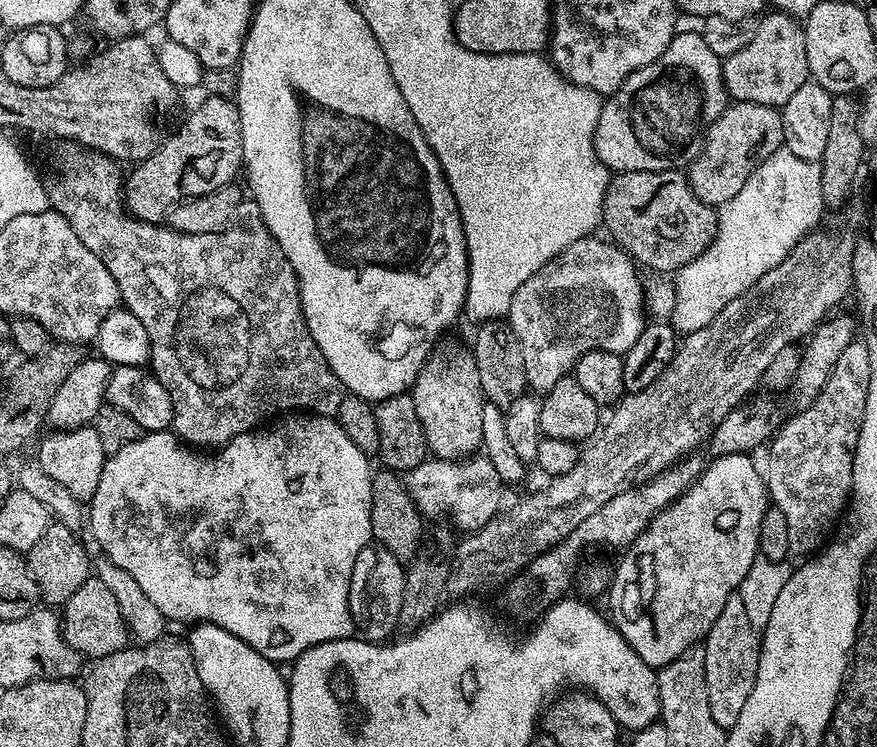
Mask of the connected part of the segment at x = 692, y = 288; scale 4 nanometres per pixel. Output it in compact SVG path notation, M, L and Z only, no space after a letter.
M786 147L770 154L746 178L746 186L730 202L719 205L716 236L706 251L675 272L672 327L680 334L702 330L730 301L752 288L762 274L785 260L807 232L817 231L816 223L825 212L819 163L798 158L798 154Z

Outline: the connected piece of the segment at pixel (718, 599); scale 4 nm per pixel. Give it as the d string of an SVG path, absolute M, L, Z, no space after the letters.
M735 452L734 454L726 454L725 456L717 456L709 459L705 463L704 470L699 478L693 482L686 491L670 506L666 506L659 514L652 519L646 526L646 530L642 530L642 534L638 534L638 538L633 544L629 544L623 549L620 565L616 568L616 577L611 577L610 587L607 589L608 604L612 607L610 619L616 625L617 630L626 638L626 642L636 651L638 658L642 658L642 662L646 662L654 669L665 668L670 662L674 662L684 652L688 652L692 648L697 647L707 636L710 626L714 626L718 614L722 614L722 606L726 606L726 598L730 598L739 589L742 578L746 578L746 574L750 570L750 566L758 558L760 547L758 546L758 526L762 526L762 514L770 507L770 497L766 487L765 477L756 469L756 464L752 461L751 455Z

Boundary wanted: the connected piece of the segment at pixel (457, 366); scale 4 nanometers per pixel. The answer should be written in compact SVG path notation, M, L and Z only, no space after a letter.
M443 344L429 352L428 361L413 382L410 395L414 398L414 410L418 410L418 422L422 422L426 434L429 453L442 460L462 460L482 445L482 414L486 399L473 353L467 347Z

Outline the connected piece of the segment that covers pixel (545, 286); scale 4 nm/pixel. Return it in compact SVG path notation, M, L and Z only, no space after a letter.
M593 234L574 242L562 254L542 266L514 294L506 321L514 334L521 340L522 355L525 358L527 387L533 393L549 392L562 377L573 371L576 363L588 351L612 351L619 354L629 352L638 342L646 323L646 288L640 285L638 265L623 248L613 244L611 239L599 240Z

